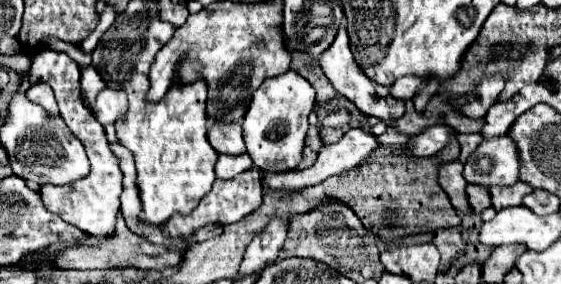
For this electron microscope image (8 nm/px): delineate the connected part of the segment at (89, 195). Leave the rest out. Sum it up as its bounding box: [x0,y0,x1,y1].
[31,48,123,241]

